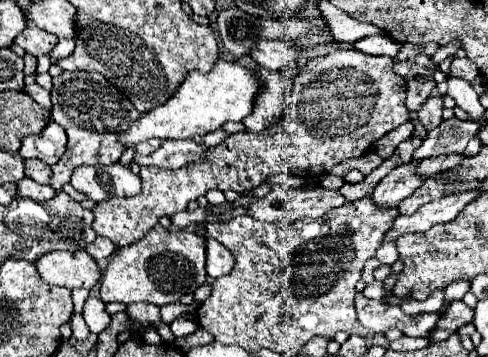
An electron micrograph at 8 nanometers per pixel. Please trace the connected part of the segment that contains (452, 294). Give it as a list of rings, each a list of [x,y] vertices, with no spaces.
[[[458,280],[458,282],[452,282],[446,290],[444,290],[444,304],[452,304],[454,300],[462,300],[462,296],[470,290],[470,282],[468,280]]]

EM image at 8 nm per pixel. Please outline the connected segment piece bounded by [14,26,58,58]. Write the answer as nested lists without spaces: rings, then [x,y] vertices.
[[[28,26],[20,36],[16,36],[14,40],[18,46],[22,46],[28,54],[34,54],[36,58],[42,54],[52,52],[52,48],[58,44],[58,36],[42,32],[40,28]]]

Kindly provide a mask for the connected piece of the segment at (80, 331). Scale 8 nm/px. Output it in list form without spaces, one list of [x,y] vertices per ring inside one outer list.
[[[72,314],[70,326],[72,326],[72,336],[76,340],[86,340],[86,336],[90,334],[90,330],[88,330],[88,326],[86,326],[86,322],[84,322],[84,318],[80,314]]]

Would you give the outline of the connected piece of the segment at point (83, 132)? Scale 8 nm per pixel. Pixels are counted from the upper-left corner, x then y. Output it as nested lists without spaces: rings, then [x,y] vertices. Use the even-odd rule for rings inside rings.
[[[62,72],[60,78],[54,78],[52,90],[52,120],[58,122],[68,134],[68,146],[64,156],[58,164],[52,166],[52,180],[50,186],[60,190],[72,176],[72,170],[78,166],[92,166],[92,164],[116,164],[122,152],[126,150],[124,144],[118,144],[118,136],[138,120],[138,112],[132,102],[112,86],[102,74],[98,72]]]

